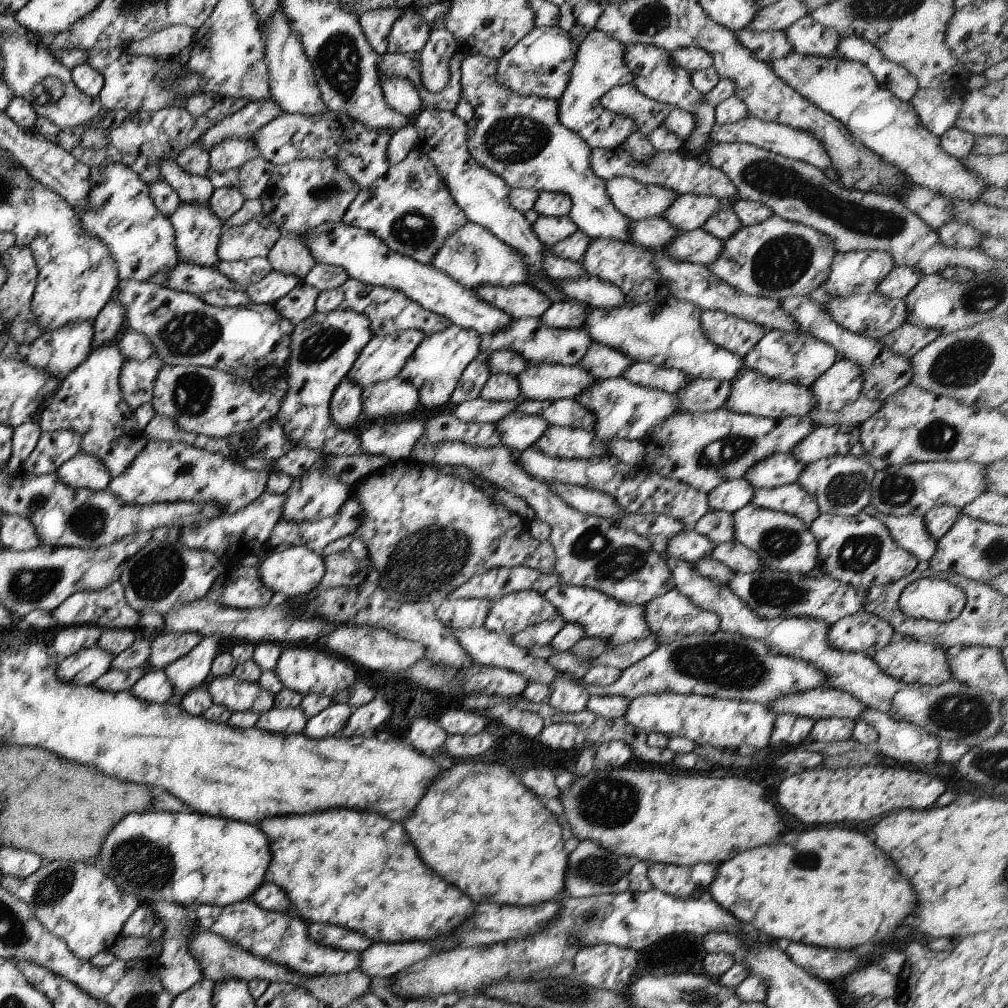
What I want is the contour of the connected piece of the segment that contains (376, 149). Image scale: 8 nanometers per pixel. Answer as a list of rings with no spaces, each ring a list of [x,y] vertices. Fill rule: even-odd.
[[[327,110],[317,115],[281,112],[249,138],[256,145],[258,156],[274,166],[296,159],[334,157],[338,162],[338,168],[361,189],[383,176],[390,166],[385,152],[391,136],[392,132],[389,129],[369,129],[344,113]]]

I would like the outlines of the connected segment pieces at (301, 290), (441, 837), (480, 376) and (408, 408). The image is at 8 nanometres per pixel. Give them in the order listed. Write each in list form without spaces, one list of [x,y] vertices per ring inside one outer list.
[[[299,280],[298,284],[273,306],[282,318],[289,320],[295,326],[315,313],[314,303],[317,296],[318,291],[315,288]]]
[[[477,758],[475,762],[459,762],[449,770],[441,770],[429,782],[425,794],[401,826],[411,838],[421,862],[431,870],[437,870],[447,884],[459,888],[473,902],[489,900],[520,906],[565,899],[561,894],[561,882],[567,854],[563,852],[561,828],[555,816],[547,812],[545,806],[541,806],[537,798],[504,766],[483,764]]]
[[[480,351],[468,366],[465,366],[463,373],[450,397],[453,404],[462,404],[463,402],[475,399],[479,395],[479,390],[490,376],[488,368],[489,352]]]
[[[397,377],[368,385],[362,389],[360,398],[362,401],[360,417],[367,417],[372,422],[378,418],[388,417],[391,414],[403,414],[405,417],[411,416],[412,412],[417,408],[417,404],[419,404],[418,391],[408,381],[401,381]]]

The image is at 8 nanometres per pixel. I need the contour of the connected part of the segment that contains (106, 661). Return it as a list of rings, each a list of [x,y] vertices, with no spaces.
[[[96,645],[67,656],[57,666],[57,678],[63,682],[89,685],[110,670],[113,655]]]

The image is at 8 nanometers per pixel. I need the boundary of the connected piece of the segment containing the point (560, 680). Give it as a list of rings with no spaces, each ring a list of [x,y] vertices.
[[[559,675],[548,685],[550,698],[548,706],[563,713],[579,713],[586,709],[589,698],[584,686],[573,677]]]

